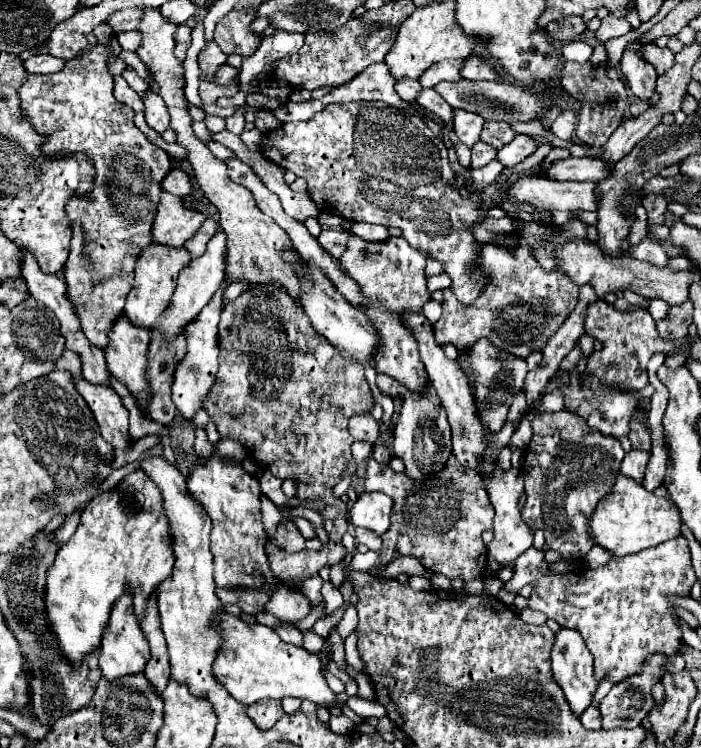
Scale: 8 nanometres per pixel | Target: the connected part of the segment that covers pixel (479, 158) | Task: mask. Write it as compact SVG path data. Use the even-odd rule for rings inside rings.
M476 142L476 146L472 146L472 168L482 168L494 158L496 158L496 150L492 146L484 142Z

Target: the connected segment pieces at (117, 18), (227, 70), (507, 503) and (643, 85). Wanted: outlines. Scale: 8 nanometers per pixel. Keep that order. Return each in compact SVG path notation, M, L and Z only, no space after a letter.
M124 8L124 10L116 10L114 14L108 16L106 24L112 28L114 34L126 32L126 30L136 30L136 22L140 22L140 10L142 10L142 8Z
M222 66L220 70L218 70L218 74L216 74L216 82L220 84L220 86L232 86L234 84L234 78L236 78L236 70L232 68L232 66Z
M498 466L494 468L492 476L488 480L484 480L486 484L486 490L490 494L490 502L496 510L496 518L494 518L494 540L488 544L488 556L492 556L498 564L502 566L514 566L514 560L532 546L532 534L530 534L530 528L524 524L522 516L520 516L520 510L518 510L518 498L520 494L524 492L524 478L522 478L522 472L520 470L508 470L508 472L502 472Z
M632 42L626 48L624 58L620 62L620 72L624 74L624 80L628 88L634 92L634 96L646 102L654 96L658 74L656 70L652 70L652 66L648 66L648 62L640 62L640 58L636 58L636 46L638 42Z

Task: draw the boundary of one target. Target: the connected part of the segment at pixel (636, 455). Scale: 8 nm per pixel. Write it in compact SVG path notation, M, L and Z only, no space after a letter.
M632 448L626 456L624 456L624 460L622 460L622 474L624 476L630 476L632 480L636 480L636 482L642 482L642 478L644 478L644 468L646 468L646 464L648 464L648 458L650 458L650 454L646 452L646 450L640 450L640 448Z

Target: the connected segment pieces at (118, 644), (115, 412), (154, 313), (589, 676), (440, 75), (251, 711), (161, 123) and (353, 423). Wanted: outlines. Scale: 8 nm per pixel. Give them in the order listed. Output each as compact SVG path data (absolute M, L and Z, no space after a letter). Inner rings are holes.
M130 594L120 596L114 606L112 614L108 620L108 626L102 634L102 644L100 644L100 670L108 680L116 680L118 676L128 676L128 674L138 674L144 672L146 662L150 660L150 646L148 640L140 628L140 622L134 614L134 602Z
M72 376L72 380L74 380L74 388L78 390L78 394L86 400L88 408L92 410L104 440L110 442L114 448L126 450L128 448L128 410L124 408L122 398L110 386L96 386L96 384L90 384L84 378L76 378L76 376Z
M148 244L138 260L136 260L136 270L134 270L134 286L126 296L126 306L124 312L128 318L136 324L152 328L156 318L164 312L164 306L168 306L172 290L176 288L176 278L184 266L188 266L192 256L188 254L186 248L174 248L174 246L164 246L164 244Z
M560 630L556 634L556 644L552 650L552 676L554 676L556 684L564 690L570 710L576 716L580 716L592 704L592 696L598 688L598 682L592 672L592 654L584 646L584 642L580 642L580 634L576 634L574 630Z
M444 60L436 66L430 66L424 74L420 74L418 82L424 88L434 88L438 82L456 82L460 80L460 66L464 60Z
M260 700L248 706L246 712L260 730L270 730L284 716L282 704L278 700Z
M146 94L144 96L144 110L146 110L146 124L156 130L158 134L162 134L168 126L170 126L170 118L168 118L168 110L164 106L164 102L160 102L158 94Z
M368 412L354 414L350 418L350 434L354 440L366 440L374 444L378 438L378 432L380 432L380 424Z

